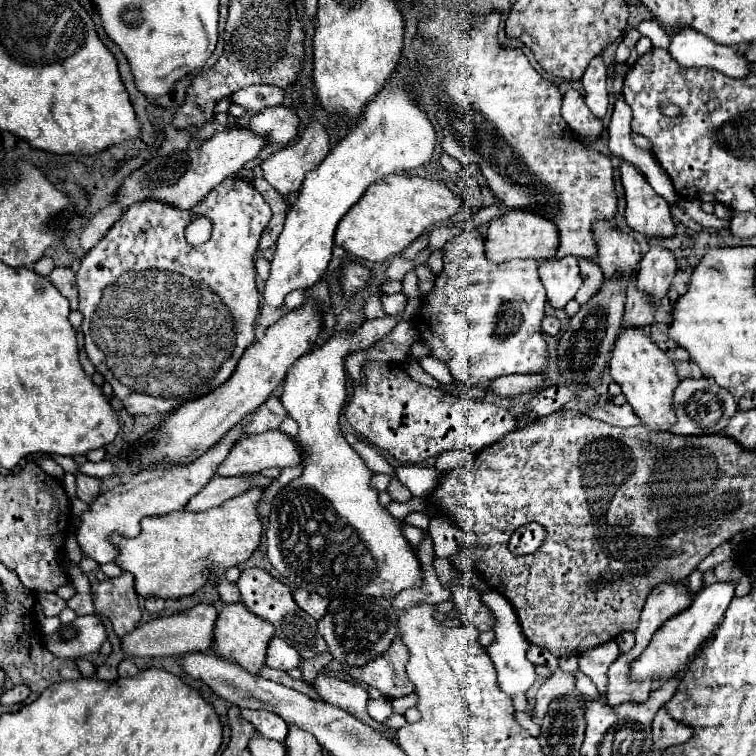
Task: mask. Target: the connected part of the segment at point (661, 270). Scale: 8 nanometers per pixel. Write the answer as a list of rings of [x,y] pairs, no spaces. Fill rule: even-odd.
[[[660,244],[650,246],[650,250],[642,256],[640,270],[636,276],[638,288],[648,292],[652,296],[652,300],[658,302],[660,298],[666,296],[676,270],[678,270],[678,266],[676,266],[676,258],[674,258],[672,250],[660,246]]]

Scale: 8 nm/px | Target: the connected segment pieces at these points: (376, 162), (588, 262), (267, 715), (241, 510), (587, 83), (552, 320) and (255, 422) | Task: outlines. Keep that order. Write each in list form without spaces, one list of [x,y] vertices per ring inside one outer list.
[[[398,70],[394,80],[386,82],[378,96],[366,106],[364,118],[356,130],[338,142],[316,170],[306,174],[296,202],[286,216],[284,230],[276,242],[270,276],[262,290],[262,306],[280,308],[288,292],[310,288],[324,276],[328,262],[332,260],[334,230],[338,222],[360,200],[372,182],[388,174],[418,168],[430,160],[436,144],[436,132],[426,112],[408,96],[406,82],[414,74],[414,70]]]
[[[592,258],[580,260],[580,272],[582,272],[584,282],[582,282],[582,288],[576,294],[576,300],[578,300],[578,304],[584,304],[584,302],[588,302],[590,296],[594,296],[598,292],[604,274],[602,274],[602,268]]]
[[[240,710],[242,718],[254,724],[254,728],[264,736],[272,738],[278,742],[286,740],[288,734],[288,724],[274,712],[264,712],[264,710]]]
[[[252,488],[236,498],[230,498],[228,502],[204,510],[204,512],[174,512],[166,516],[150,516],[142,520],[142,532],[136,538],[118,538],[114,534],[114,544],[120,548],[120,556],[116,560],[118,566],[122,566],[126,572],[132,572],[136,578],[136,592],[142,596],[160,596],[160,598],[180,598],[190,596],[196,590],[200,590],[208,580],[218,582],[226,568],[246,562],[252,552],[260,546],[262,540],[262,522],[258,514],[258,504],[262,502],[264,490]]]
[[[598,54],[598,58],[592,58],[592,62],[588,64],[582,76],[582,84],[588,108],[598,118],[604,118],[608,108],[608,90],[606,90],[606,64],[602,54]]]
[[[546,316],[544,320],[542,320],[542,332],[544,334],[550,334],[550,336],[556,336],[558,332],[560,332],[560,320],[556,318],[556,316]]]
[[[268,398],[252,416],[250,426],[246,426],[246,434],[262,434],[268,430],[278,430],[282,420],[288,416],[280,398]]]

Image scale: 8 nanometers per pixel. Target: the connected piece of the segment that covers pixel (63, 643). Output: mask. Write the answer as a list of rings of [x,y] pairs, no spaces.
[[[96,614],[78,616],[70,624],[62,624],[52,636],[46,636],[46,648],[60,658],[78,658],[98,652],[108,638],[104,622]]]

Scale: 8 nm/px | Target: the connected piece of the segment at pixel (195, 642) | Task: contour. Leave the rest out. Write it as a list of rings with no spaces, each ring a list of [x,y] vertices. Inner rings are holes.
[[[198,604],[186,614],[172,614],[154,618],[140,624],[134,632],[122,638],[122,652],[128,658],[156,658],[156,656],[180,656],[186,652],[210,652],[214,646],[214,624],[216,608],[208,604]]]

